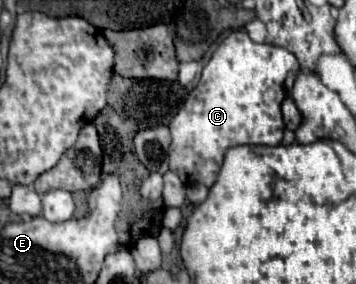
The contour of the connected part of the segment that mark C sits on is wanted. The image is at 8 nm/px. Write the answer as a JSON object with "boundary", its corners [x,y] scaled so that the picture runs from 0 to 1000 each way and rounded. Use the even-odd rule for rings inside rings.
{"boundary":[[[646,113],[478,430],[478,599],[494,606],[517,648],[573,648],[590,662],[640,521],[669,507],[792,507],[792,359],[809,338],[798,282],[815,254],[843,254],[837,204],[820,183],[764,155],[708,148],[685,113]]]}

